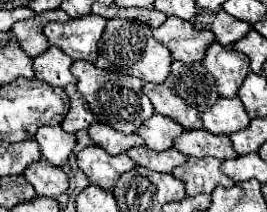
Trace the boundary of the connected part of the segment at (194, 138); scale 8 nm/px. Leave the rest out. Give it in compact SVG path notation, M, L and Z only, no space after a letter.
M204 129L184 131L180 137L176 137L174 149L178 149L186 157L208 157L210 155L220 161L238 157L228 135L212 135Z

